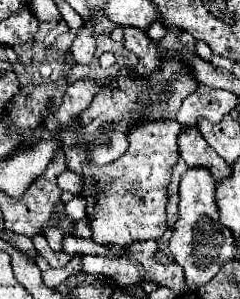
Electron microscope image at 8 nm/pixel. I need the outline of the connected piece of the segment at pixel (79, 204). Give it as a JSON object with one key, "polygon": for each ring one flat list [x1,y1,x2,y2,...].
{"polygon":[[74,196,70,202,64,202,64,214,72,220,72,222,78,222,82,218,86,218,86,204,82,200,82,196]]}

